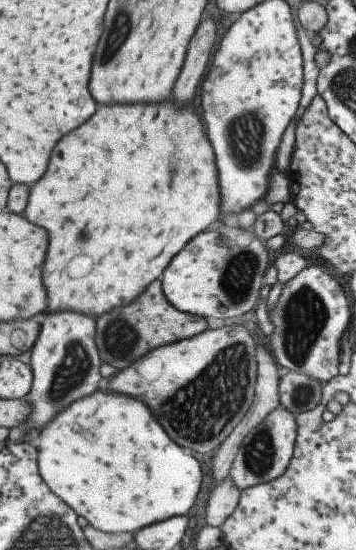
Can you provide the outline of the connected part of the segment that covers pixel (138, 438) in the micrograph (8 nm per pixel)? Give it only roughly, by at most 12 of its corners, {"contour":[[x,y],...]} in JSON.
{"contour":[[108,389],[40,427],[40,479],[106,533],[188,515],[198,461]]}

